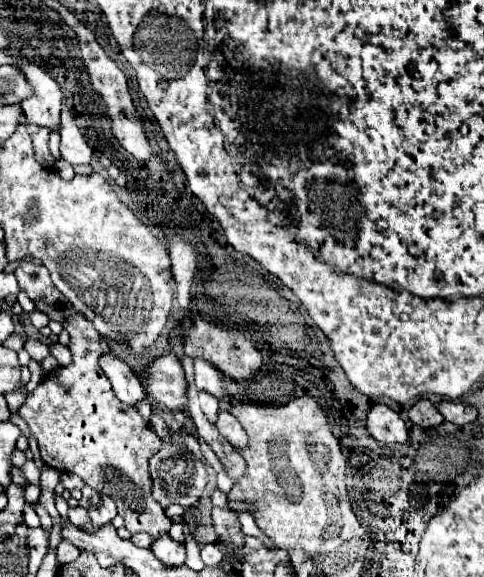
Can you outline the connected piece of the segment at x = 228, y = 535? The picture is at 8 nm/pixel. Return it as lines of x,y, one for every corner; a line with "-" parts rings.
213,507
213,525
215,525
215,531
219,535
219,541
225,541
233,547
233,553
241,557
241,547
243,547
243,531
241,531
241,525
237,521
237,515
223,507

